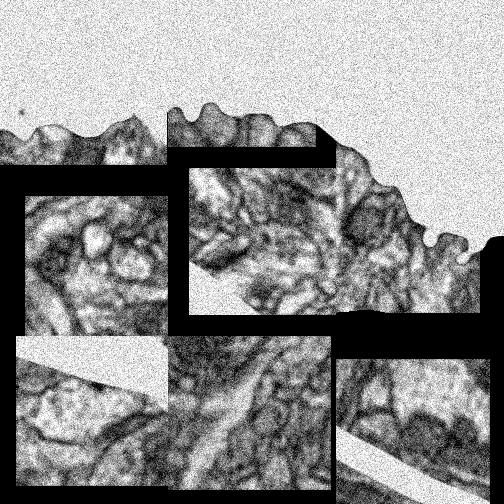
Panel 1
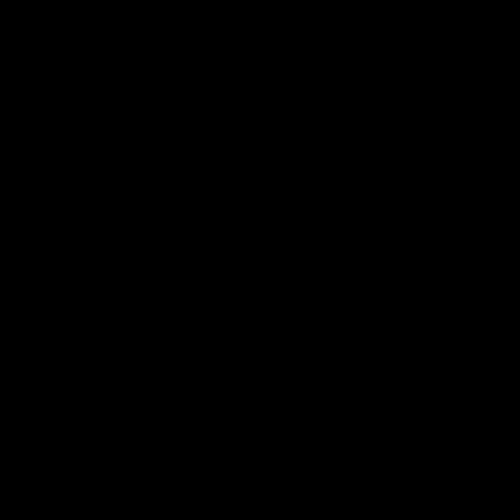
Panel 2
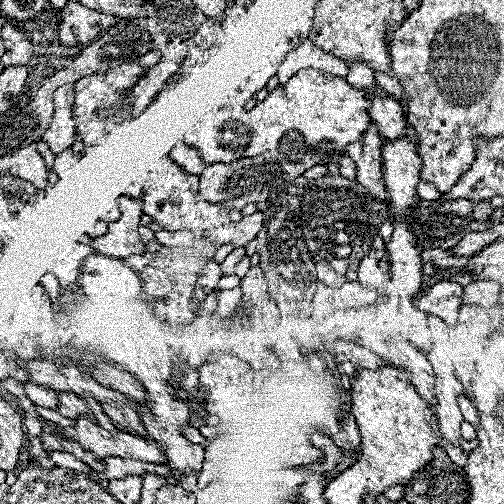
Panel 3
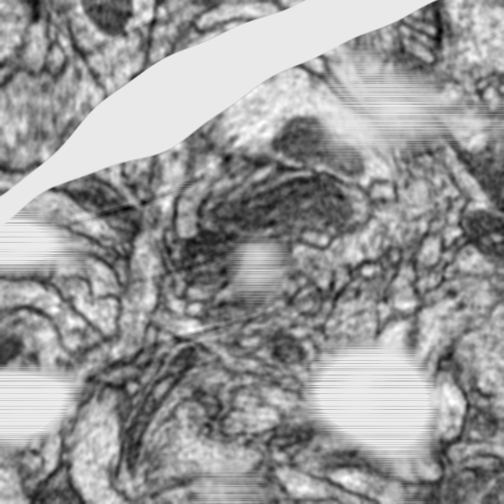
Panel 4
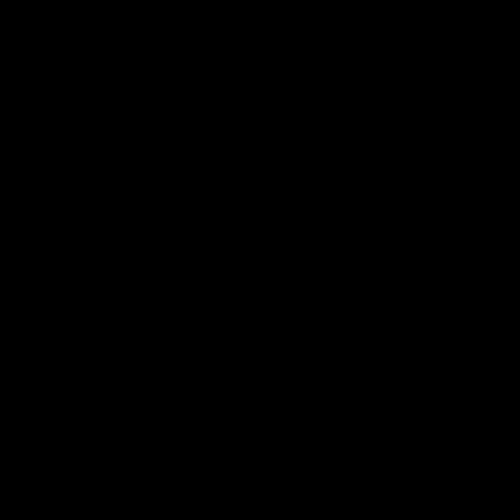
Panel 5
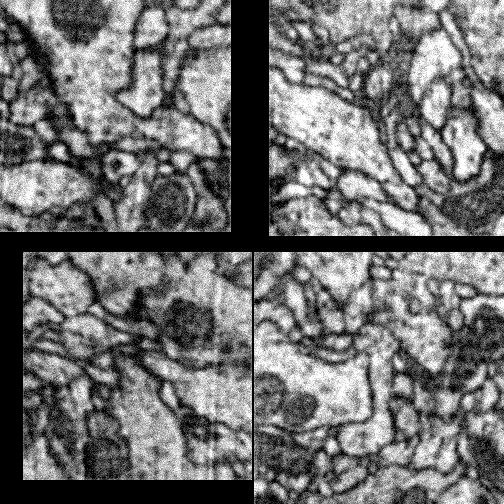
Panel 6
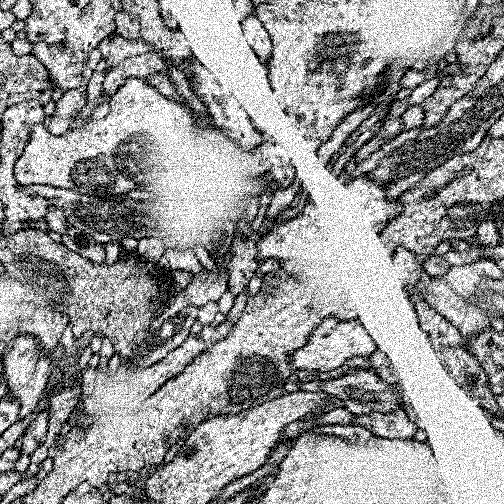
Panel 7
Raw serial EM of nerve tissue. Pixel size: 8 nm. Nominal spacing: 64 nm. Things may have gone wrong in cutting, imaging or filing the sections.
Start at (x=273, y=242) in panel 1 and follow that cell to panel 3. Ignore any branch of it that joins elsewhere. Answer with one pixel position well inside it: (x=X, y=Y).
(x=170, y=199)

